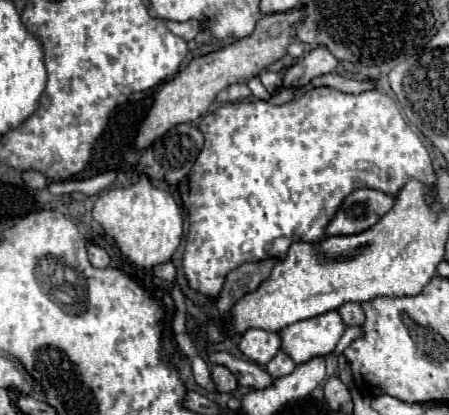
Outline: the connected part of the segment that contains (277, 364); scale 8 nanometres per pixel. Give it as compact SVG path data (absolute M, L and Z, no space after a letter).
M279 351L269 363L267 363L267 373L271 377L283 377L283 375L289 375L293 369L295 369L295 363L293 359L289 359L283 351Z

